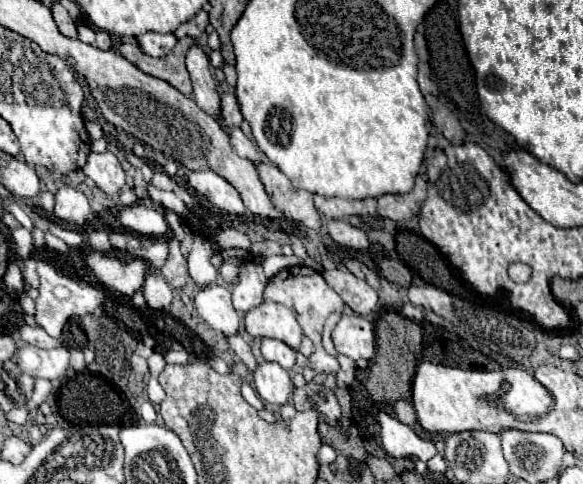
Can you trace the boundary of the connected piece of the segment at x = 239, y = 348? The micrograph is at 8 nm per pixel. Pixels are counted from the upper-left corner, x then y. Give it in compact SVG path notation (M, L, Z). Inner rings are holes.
M238 334L228 338L229 345L235 354L244 362L244 364L252 371L257 367L257 361L251 352L250 346Z

